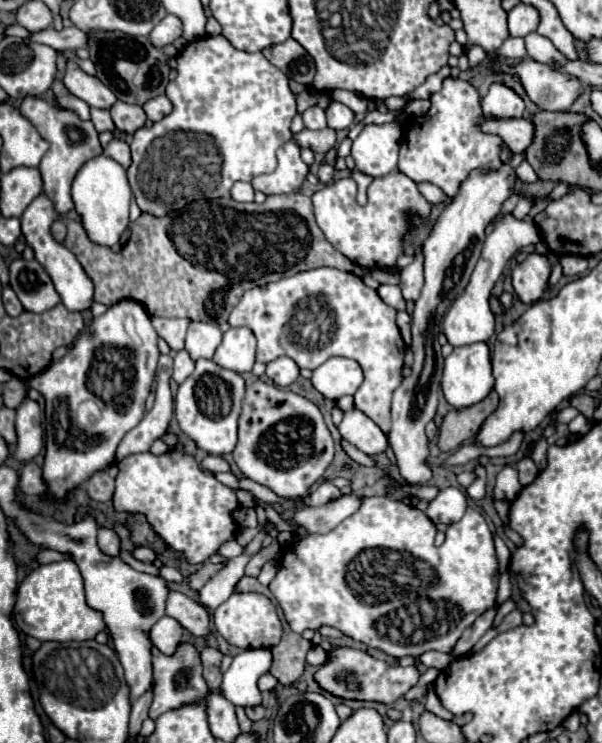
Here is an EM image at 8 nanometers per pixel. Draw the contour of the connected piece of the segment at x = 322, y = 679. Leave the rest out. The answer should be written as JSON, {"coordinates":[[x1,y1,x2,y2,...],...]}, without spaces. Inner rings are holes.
{"coordinates":[[339,647,333,649,329,655,329,661,317,669,315,679,321,685,321,689,343,697,343,699,363,699,363,701,381,701,381,703,393,703,395,699,403,697,413,685,417,685,421,673,415,665,401,667,397,663,387,663,373,659,365,651,357,651,351,647]]}

